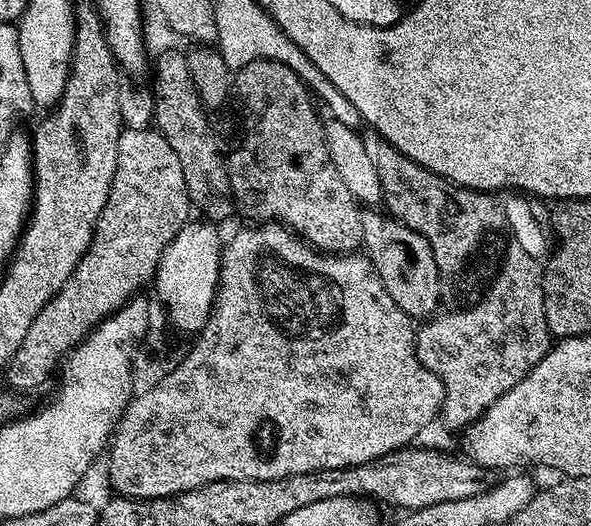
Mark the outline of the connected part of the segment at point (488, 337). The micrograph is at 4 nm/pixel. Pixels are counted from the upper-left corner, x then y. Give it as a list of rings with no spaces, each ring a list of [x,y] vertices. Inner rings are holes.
[[[369,133],[369,135],[366,134],[364,136],[364,140],[367,153],[371,156],[373,164],[375,164],[375,173],[379,173],[379,185],[381,186],[381,198],[384,210],[398,222],[409,226],[411,229],[419,232],[419,234],[422,234],[423,237],[429,239],[431,249],[434,250],[435,263],[438,266],[438,277],[441,279],[441,308],[434,311],[429,318],[426,318],[416,328],[417,345],[421,356],[421,363],[427,369],[431,369],[431,373],[435,373],[435,377],[439,377],[439,381],[445,390],[445,400],[439,412],[440,418],[442,420],[445,418],[445,423],[449,427],[464,429],[481,418],[482,413],[491,404],[499,401],[499,397],[503,397],[503,393],[507,393],[507,389],[511,389],[527,373],[531,373],[531,369],[535,369],[535,365],[539,365],[539,361],[548,353],[551,346],[551,336],[549,334],[549,326],[547,325],[547,317],[545,316],[543,289],[541,288],[541,281],[545,278],[547,260],[551,254],[550,208],[542,200],[530,197],[525,193],[518,193],[516,191],[473,191],[469,187],[458,187],[450,179],[439,177],[431,169],[427,169],[423,165],[411,161],[411,157],[399,153],[399,149],[395,149],[382,135]]]

